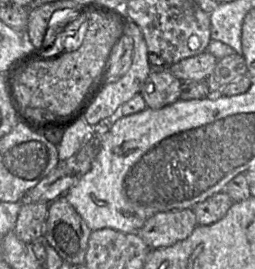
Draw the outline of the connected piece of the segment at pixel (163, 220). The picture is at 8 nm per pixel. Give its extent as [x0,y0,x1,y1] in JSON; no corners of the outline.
[136,209,197,249]

